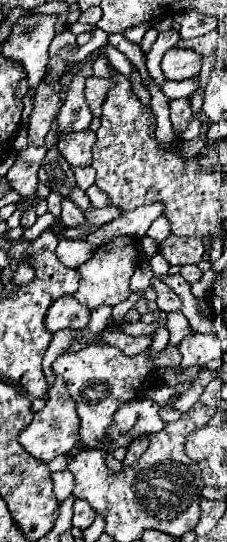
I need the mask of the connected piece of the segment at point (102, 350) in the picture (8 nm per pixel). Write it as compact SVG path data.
M93 344L81 352L67 352L61 354L53 362L53 372L55 376L63 378L67 384L67 390L71 398L77 404L77 414L81 418L81 444L83 448L97 448L97 444L105 442L105 432L107 426L113 420L113 414L123 402L135 400L135 398L145 398L145 390L151 386L157 386L161 376L159 368L181 368L181 354L177 346L167 346L161 354L155 358L149 358L149 350L141 352L137 358L127 358L123 352L117 352L115 348L109 348L107 344Z

